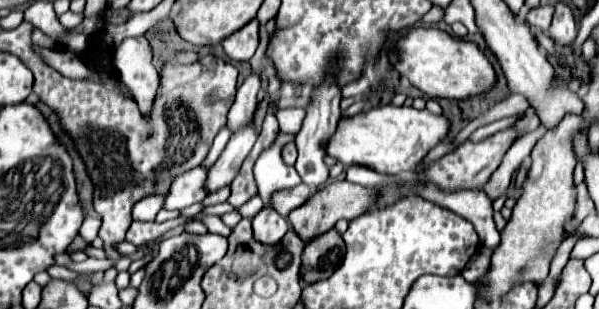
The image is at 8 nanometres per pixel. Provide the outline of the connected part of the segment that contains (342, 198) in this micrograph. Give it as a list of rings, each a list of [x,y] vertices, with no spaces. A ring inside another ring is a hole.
[[[332,181],[332,183],[328,183],[328,187],[316,191],[302,207],[296,207],[288,215],[288,221],[302,241],[310,241],[310,239],[330,231],[340,219],[352,221],[352,219],[360,217],[362,213],[368,211],[368,207],[374,201],[376,201],[376,191],[374,189],[366,189],[362,185],[354,185],[354,183],[348,183],[348,181]]]

